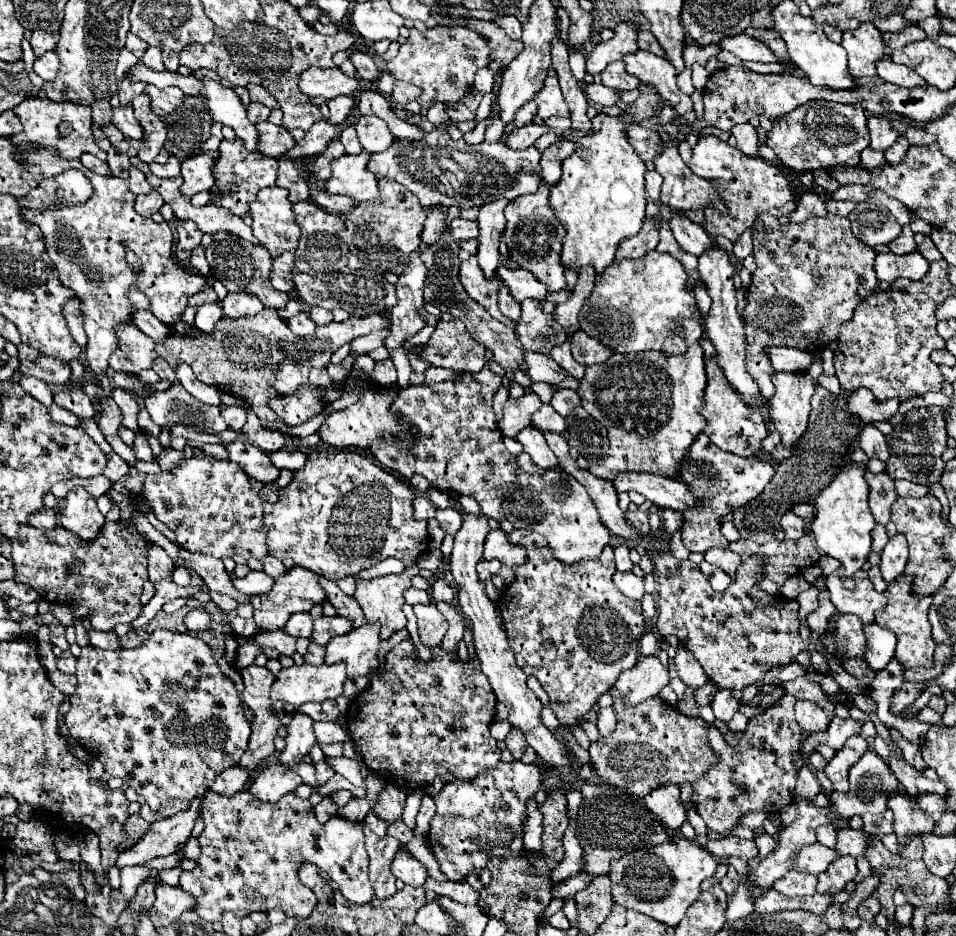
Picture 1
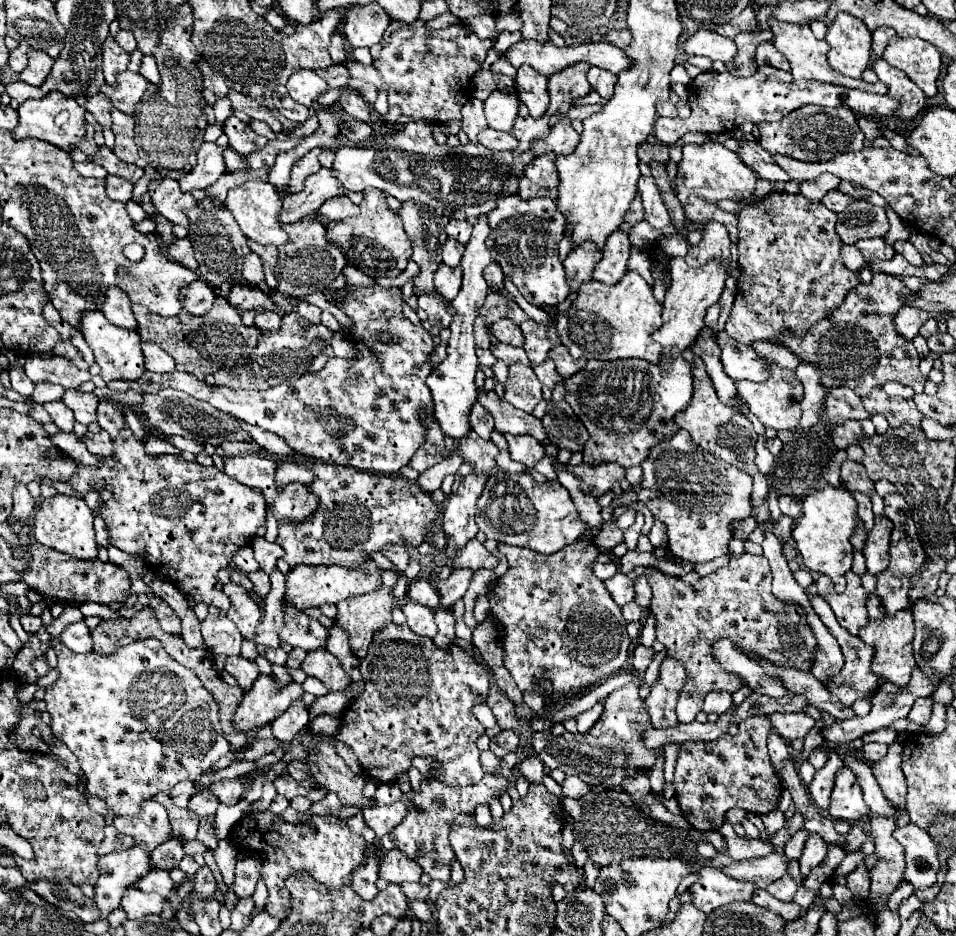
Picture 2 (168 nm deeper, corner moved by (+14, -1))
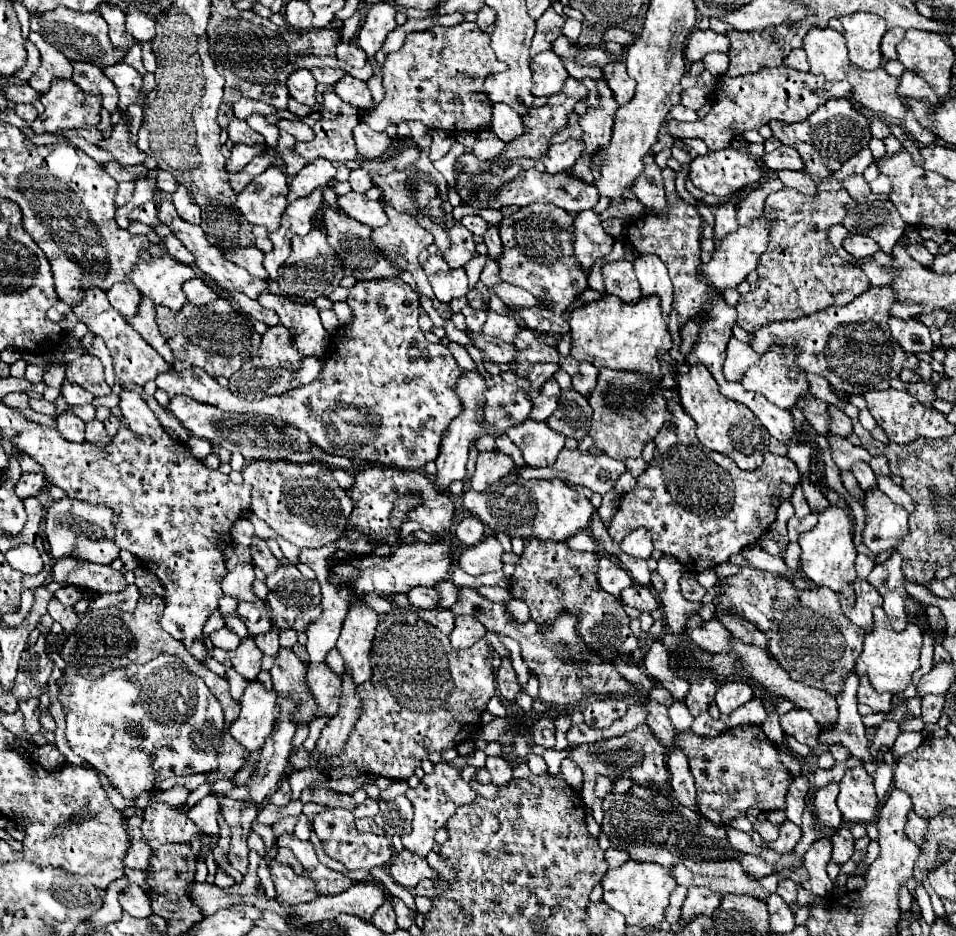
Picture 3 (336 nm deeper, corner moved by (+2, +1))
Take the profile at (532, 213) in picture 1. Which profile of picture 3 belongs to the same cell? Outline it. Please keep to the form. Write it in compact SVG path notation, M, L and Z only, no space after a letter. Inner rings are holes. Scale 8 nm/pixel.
M532 204L506 214L500 228L504 252L498 260L500 278L508 284L520 286L540 298L540 306L562 314L586 288L588 276L576 266L572 254L572 214L552 204Z

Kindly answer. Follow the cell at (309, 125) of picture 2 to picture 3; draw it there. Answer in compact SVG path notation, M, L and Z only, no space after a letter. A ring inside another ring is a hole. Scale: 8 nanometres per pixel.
M278 120L276 126L280 130L284 130L284 132L288 132L288 134L292 134L300 142L308 142L308 140L314 138L312 128L308 124L304 124L302 120L294 120L294 122L290 122L290 120Z

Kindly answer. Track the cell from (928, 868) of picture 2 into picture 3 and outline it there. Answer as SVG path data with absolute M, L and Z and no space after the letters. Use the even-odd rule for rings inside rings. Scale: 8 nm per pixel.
M910 812L908 814L908 822L906 822L906 834L908 834L908 838L910 840L914 840L918 846L922 846L924 844L924 838L922 838L922 832L926 832L926 828L928 828L928 820L924 820L924 818L920 818L920 816L916 816L914 812Z

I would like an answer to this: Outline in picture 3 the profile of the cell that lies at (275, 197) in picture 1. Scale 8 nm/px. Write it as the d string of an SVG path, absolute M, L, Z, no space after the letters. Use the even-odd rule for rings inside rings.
M268 166L260 176L256 176L236 198L236 206L242 212L242 216L250 224L260 224L268 232L278 230L280 226L280 216L286 208L286 194L288 194L288 176L278 168L278 166Z

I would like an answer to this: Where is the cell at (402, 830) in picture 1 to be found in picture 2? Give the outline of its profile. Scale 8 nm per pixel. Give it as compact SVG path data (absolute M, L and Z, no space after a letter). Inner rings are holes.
M400 800L388 806L376 804L372 808L366 808L362 814L366 824L376 832L378 838L382 838L384 834L392 832L392 828L406 816L406 806Z

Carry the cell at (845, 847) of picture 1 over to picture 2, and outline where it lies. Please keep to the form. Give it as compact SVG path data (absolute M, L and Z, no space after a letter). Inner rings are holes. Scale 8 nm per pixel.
M810 834L808 840L806 840L806 846L804 846L804 852L800 856L800 872L802 872L802 878L808 876L808 872L818 866L824 856L828 854L828 844L824 842L822 836L816 836L816 834Z

